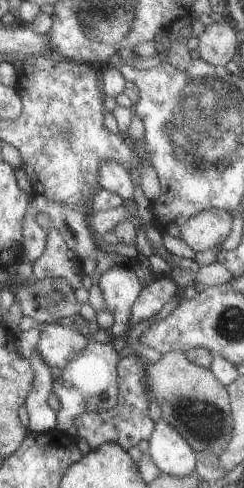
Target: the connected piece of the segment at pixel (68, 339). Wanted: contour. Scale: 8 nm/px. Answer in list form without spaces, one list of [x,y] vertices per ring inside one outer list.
[[[51,322],[39,325],[39,341],[36,353],[50,368],[63,369],[88,343],[88,339],[74,328]]]

